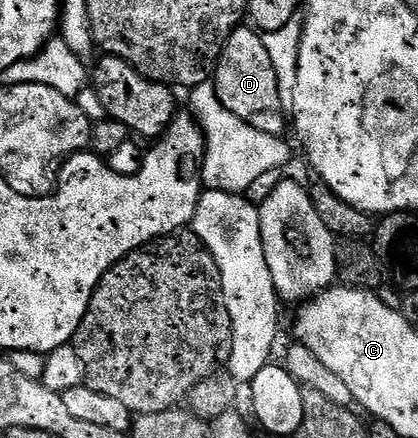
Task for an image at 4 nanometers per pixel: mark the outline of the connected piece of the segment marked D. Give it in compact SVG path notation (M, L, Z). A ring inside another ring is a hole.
M240 25L230 34L222 47L222 56L218 58L212 82L228 113L236 113L236 117L248 121L269 135L282 137L287 134L288 115L287 112L286 115L282 112L284 91L276 77L272 57L268 57L266 40L257 30Z

